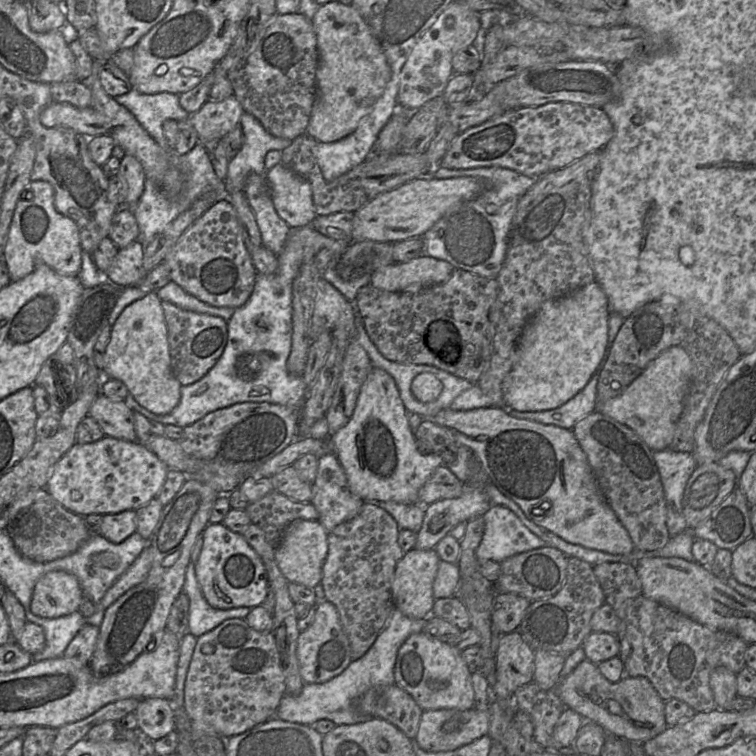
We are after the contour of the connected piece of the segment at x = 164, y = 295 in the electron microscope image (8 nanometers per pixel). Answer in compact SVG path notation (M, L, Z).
M172 280L161 289L158 289L156 293L161 301L171 302L187 311L218 316L225 321L228 321L235 311L232 307L211 306L187 293L181 286Z

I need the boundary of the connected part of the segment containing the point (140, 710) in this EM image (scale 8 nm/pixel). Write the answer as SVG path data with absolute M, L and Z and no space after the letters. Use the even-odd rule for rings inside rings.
M147 698L134 711L138 729L151 741L156 741L175 729L174 712L170 700Z

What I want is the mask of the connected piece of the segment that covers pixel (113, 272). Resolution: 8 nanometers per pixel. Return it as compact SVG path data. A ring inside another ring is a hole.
M141 240L119 249L106 272L108 281L123 287L139 286L147 276L143 267L144 249L145 244Z

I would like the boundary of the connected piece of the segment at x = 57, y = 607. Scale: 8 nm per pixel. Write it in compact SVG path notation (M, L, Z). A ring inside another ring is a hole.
M63 571L43 575L35 584L31 611L42 618L59 618L79 610L82 590L77 578Z

